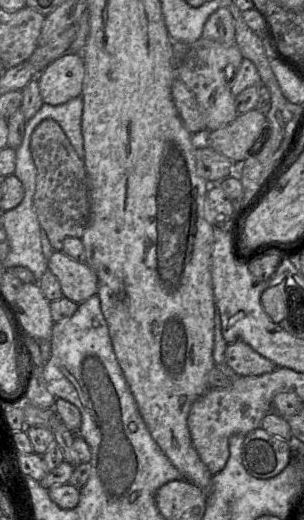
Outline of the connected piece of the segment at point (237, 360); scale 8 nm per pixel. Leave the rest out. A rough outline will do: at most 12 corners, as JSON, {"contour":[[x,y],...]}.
{"contour":[[242,341],[227,345],[225,363],[239,376],[277,368]]}

